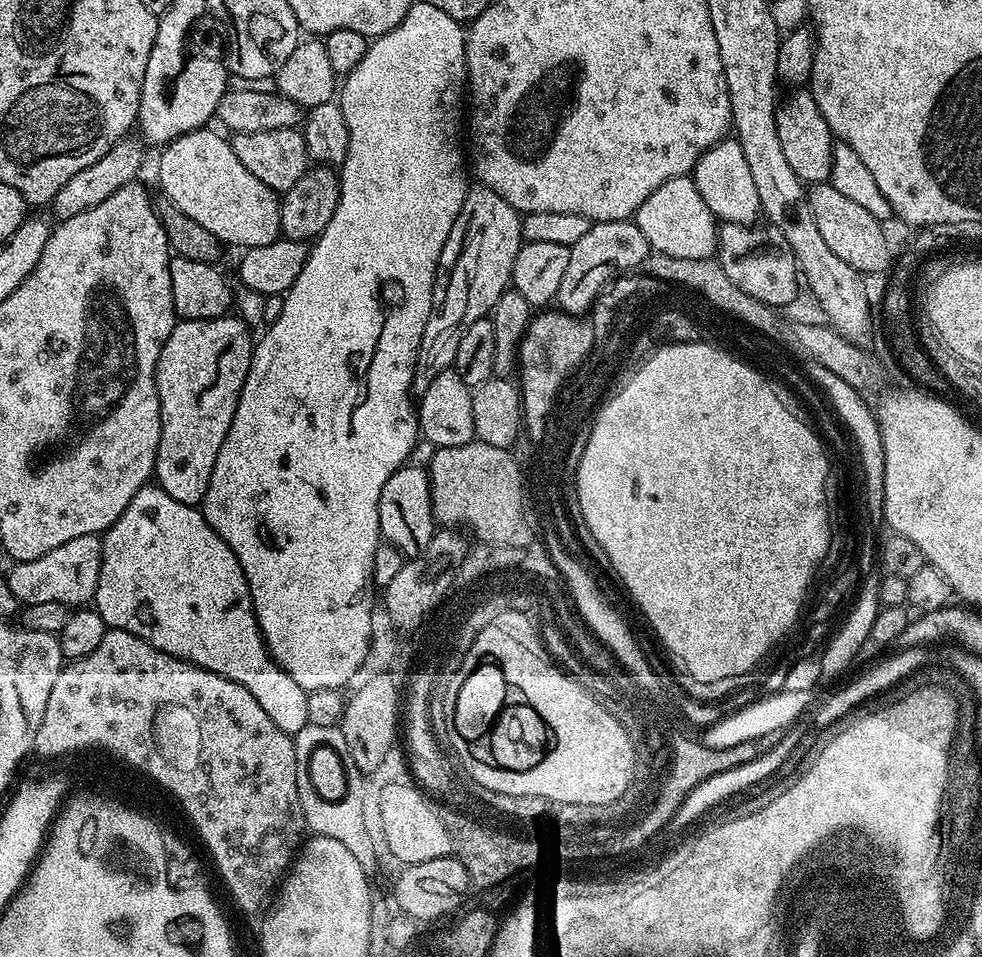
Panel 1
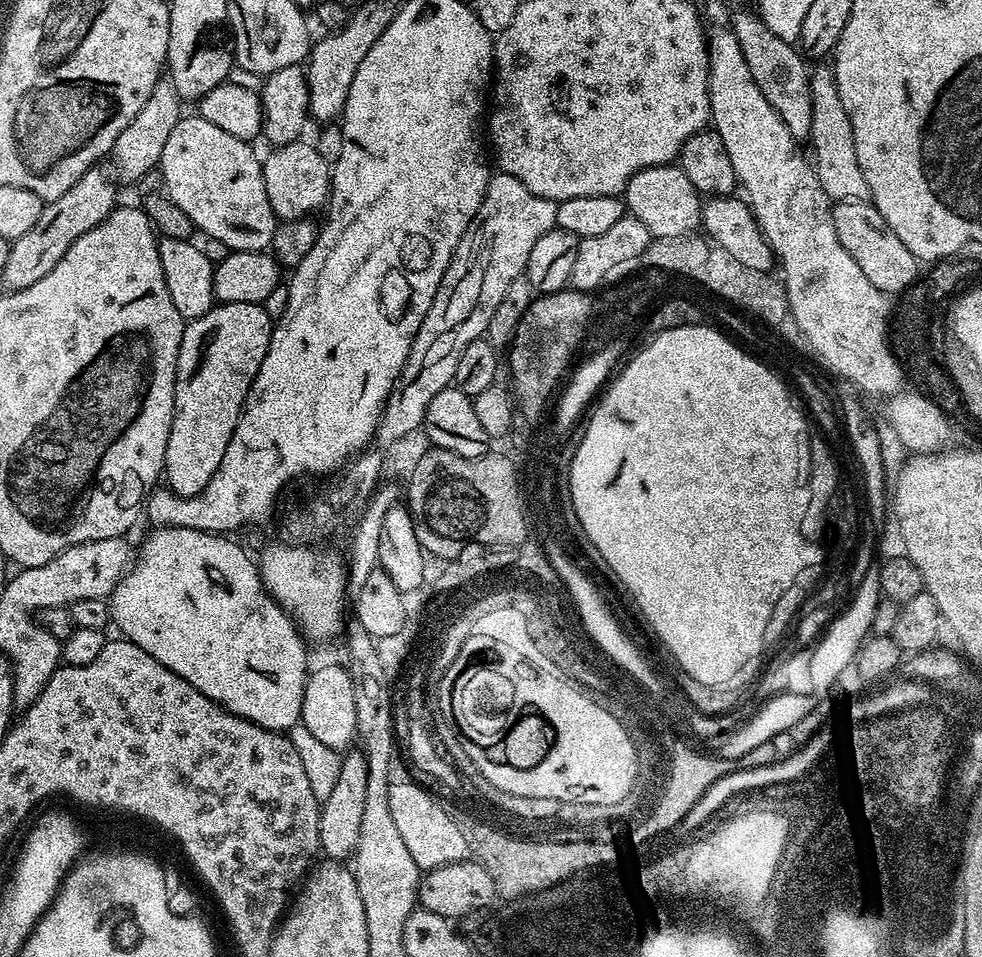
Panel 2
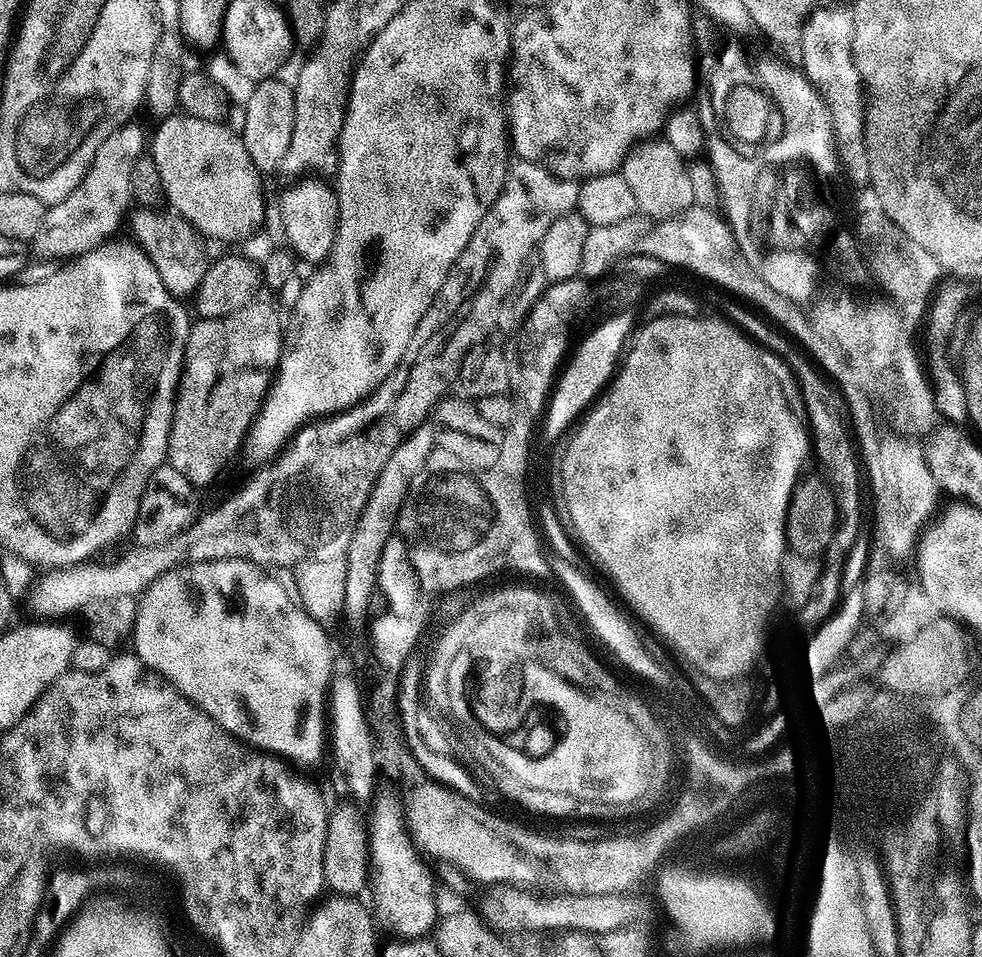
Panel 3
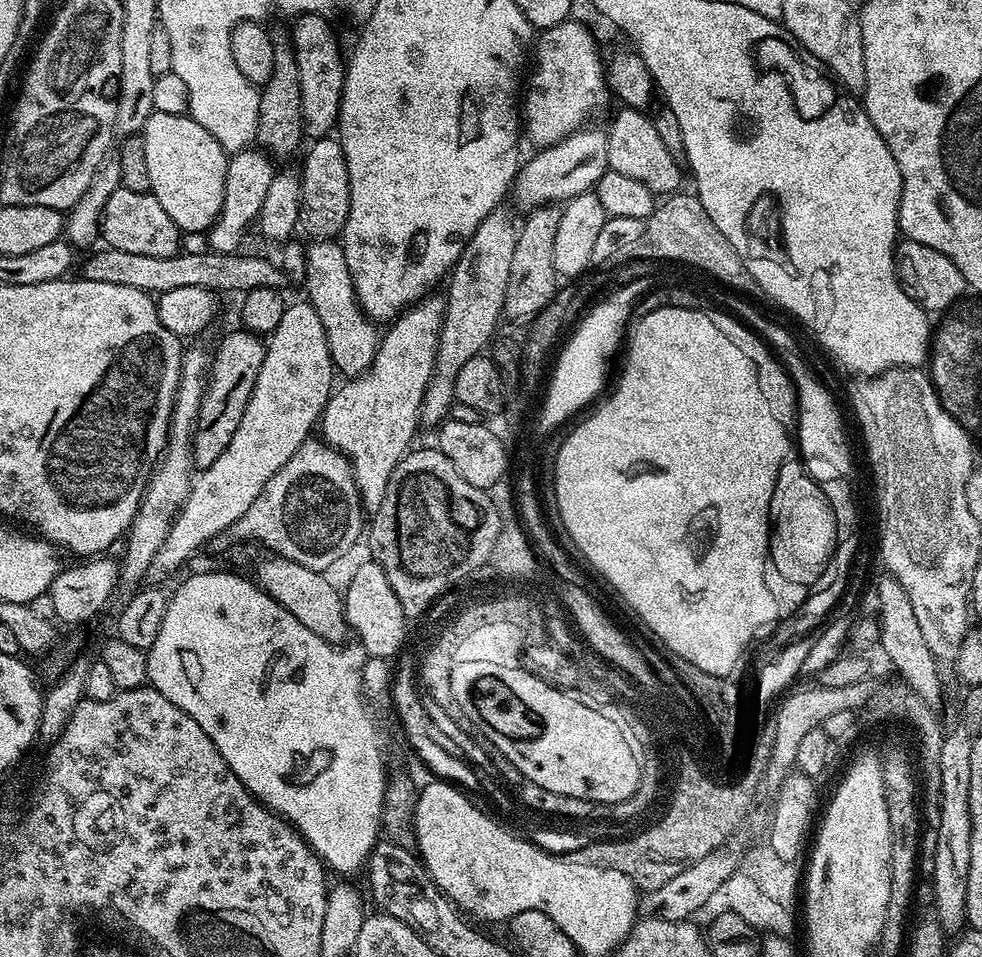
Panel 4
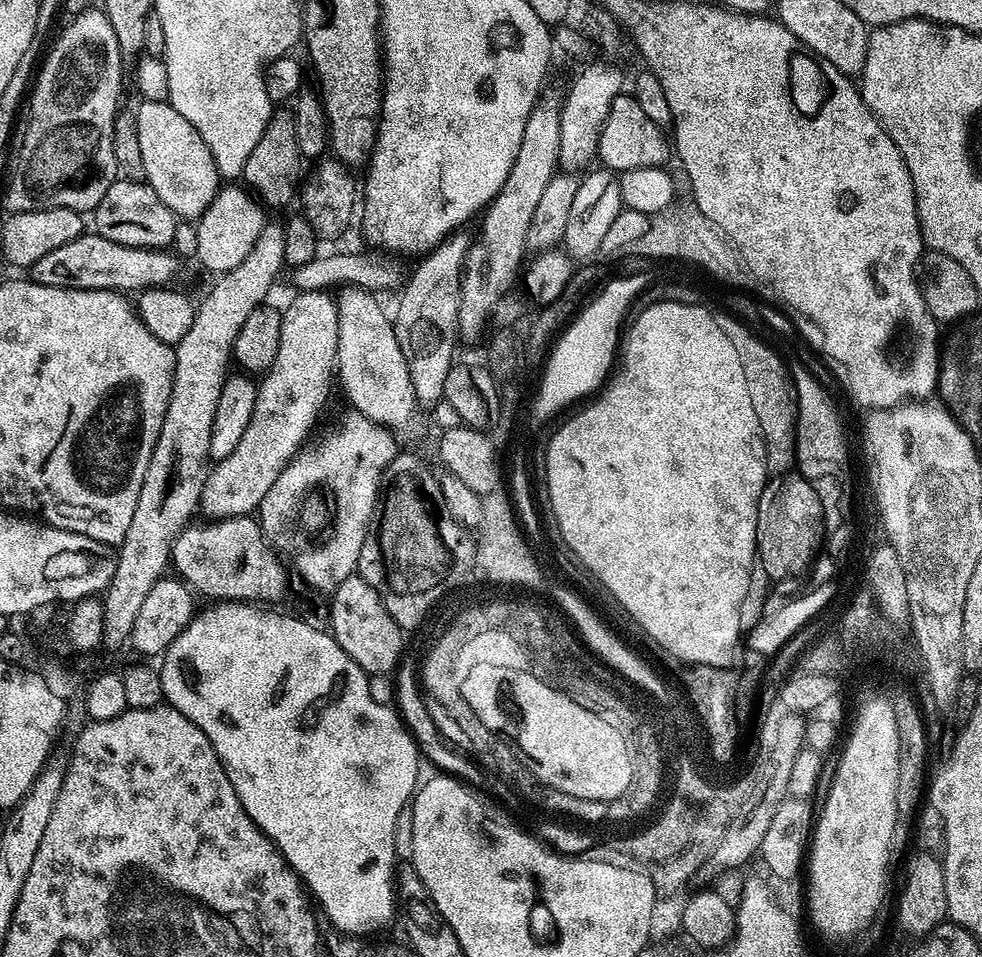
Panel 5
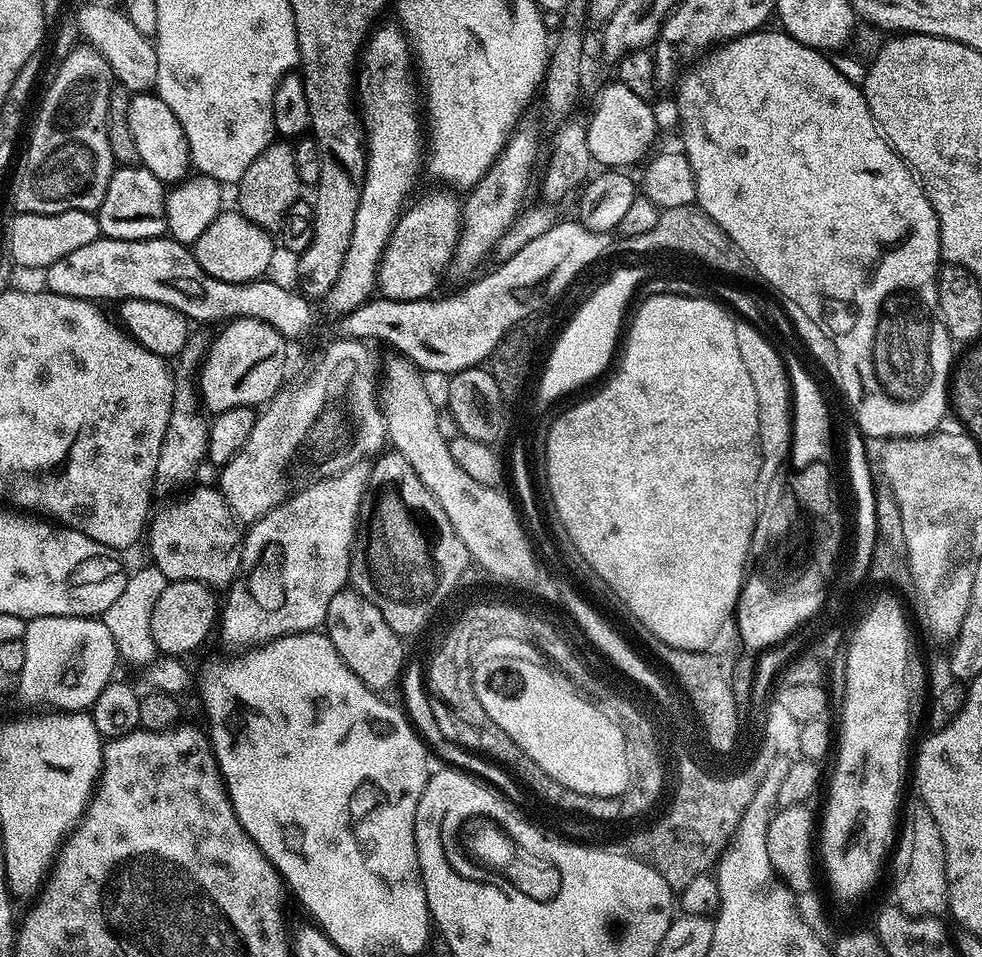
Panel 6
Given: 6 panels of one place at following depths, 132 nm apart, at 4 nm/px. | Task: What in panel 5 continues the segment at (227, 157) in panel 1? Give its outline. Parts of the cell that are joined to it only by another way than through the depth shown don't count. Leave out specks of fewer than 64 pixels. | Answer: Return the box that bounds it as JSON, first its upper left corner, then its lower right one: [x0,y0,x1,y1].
[135,99,222,221]

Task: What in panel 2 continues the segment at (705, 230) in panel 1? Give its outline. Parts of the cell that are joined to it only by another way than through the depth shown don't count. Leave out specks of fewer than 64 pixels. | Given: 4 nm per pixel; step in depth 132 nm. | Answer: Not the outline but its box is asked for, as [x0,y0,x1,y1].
[622,163,702,240]

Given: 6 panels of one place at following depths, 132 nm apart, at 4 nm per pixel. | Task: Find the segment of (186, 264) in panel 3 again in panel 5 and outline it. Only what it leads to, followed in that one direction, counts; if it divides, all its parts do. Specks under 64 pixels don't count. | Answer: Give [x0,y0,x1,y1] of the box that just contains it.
[94,178,178,249]

